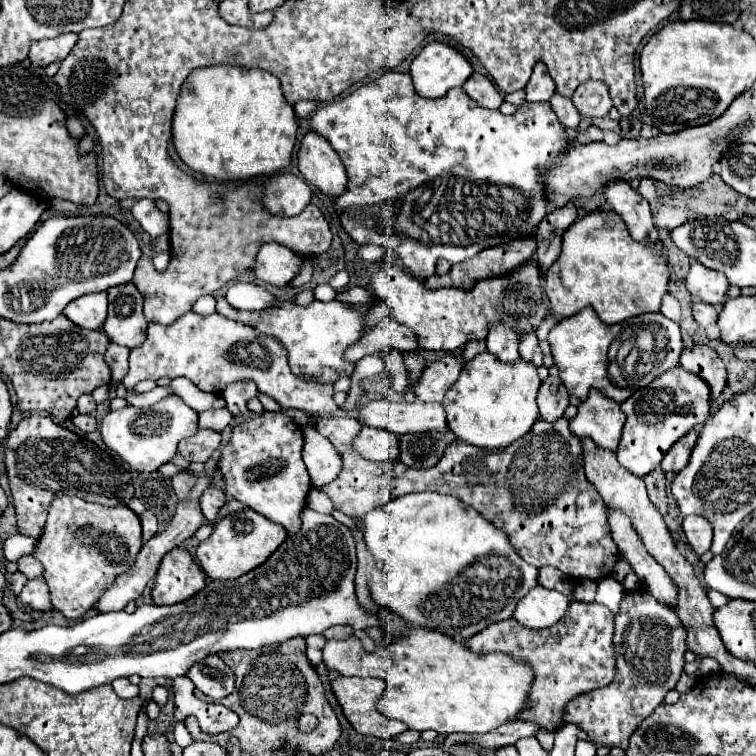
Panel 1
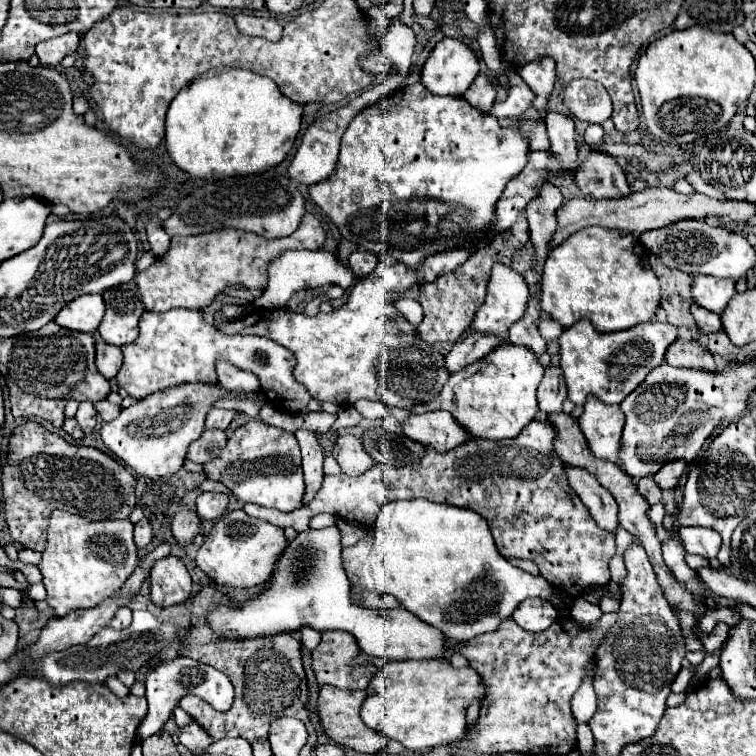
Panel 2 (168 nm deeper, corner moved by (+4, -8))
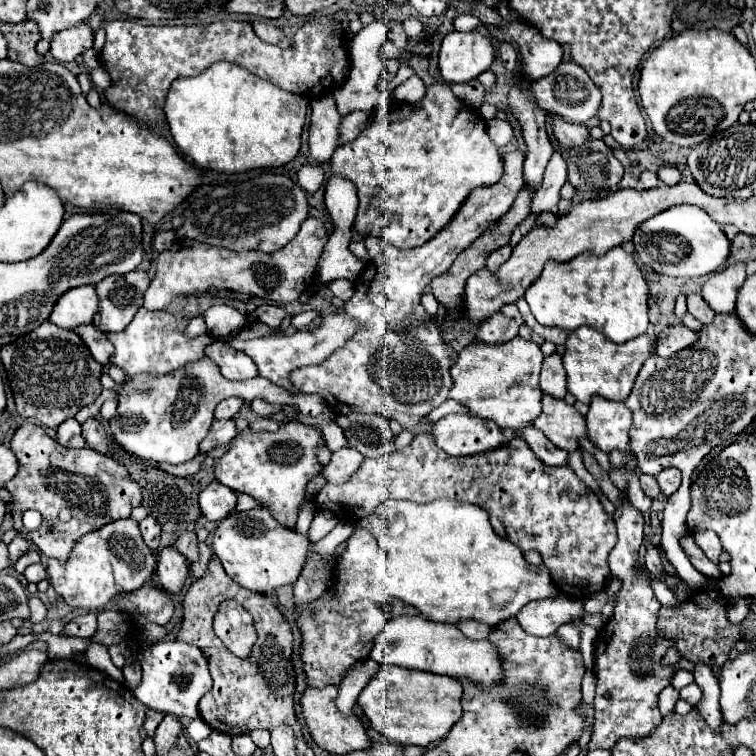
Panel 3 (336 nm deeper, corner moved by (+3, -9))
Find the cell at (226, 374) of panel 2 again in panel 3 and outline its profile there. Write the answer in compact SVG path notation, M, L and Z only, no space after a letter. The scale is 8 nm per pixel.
M216 340L214 344L208 344L206 354L220 366L222 376L228 380L248 380L258 374L254 362L240 350L234 350L228 342Z

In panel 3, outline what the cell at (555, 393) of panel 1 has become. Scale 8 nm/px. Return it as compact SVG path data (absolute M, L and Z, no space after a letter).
M558 352L544 358L542 372L540 372L540 388L544 394L550 394L554 398L564 398L566 374L564 374L564 366L562 366L562 356Z

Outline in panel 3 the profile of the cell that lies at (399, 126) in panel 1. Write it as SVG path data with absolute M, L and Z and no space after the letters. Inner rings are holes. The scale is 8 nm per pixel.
M436 82L428 86L426 98L418 104L398 104L394 112L374 110L368 122L368 128L360 138L350 144L338 146L332 156L332 174L340 174L356 184L360 206L354 220L354 228L364 236L380 236L394 248L418 248L426 244L450 218L454 210L462 206L462 198L478 186L490 186L498 182L502 174L502 158L496 144L486 134L486 124L478 112L470 106L464 106L450 90L446 82ZM372 202L372 216L368 216L368 206Z

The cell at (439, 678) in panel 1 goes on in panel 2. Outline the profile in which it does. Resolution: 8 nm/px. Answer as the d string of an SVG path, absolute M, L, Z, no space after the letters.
M445 657L419 659L419 661L387 661L385 667L381 667L379 671L373 673L373 677L371 677L371 681L369 681L369 685L367 685L365 691L367 691L367 699L365 699L363 709L361 709L361 713L363 713L363 723L365 723L367 727L375 729L375 731L381 731L385 737L399 741L399 743L401 743L405 749L409 749L409 751L425 751L425 749L433 749L433 747L439 747L439 745L453 745L453 743L461 741L461 739L465 737L465 733L467 733L467 709L469 709L469 705L471 705L473 701L479 701L479 703L481 703L481 701L487 697L487 689L485 689L483 677L481 677L475 669L471 669L471 667L461 667L461 669L457 669L457 667L453 667Z

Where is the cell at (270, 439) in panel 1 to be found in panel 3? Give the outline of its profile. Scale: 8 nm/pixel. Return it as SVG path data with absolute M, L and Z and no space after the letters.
M286 422L278 432L244 430L222 460L216 462L216 480L236 492L254 496L282 526L294 528L298 508L306 498L306 484L322 472L322 464L316 458L316 448L320 446L324 446L320 432L302 422Z

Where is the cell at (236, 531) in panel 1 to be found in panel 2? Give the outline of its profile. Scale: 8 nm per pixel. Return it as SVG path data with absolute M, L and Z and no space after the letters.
M231 511L213 525L205 537L205 543L197 551L195 563L217 585L255 587L269 579L269 573L273 573L273 561L277 561L285 545L287 539L281 527L275 527L263 519L253 519L245 511Z

